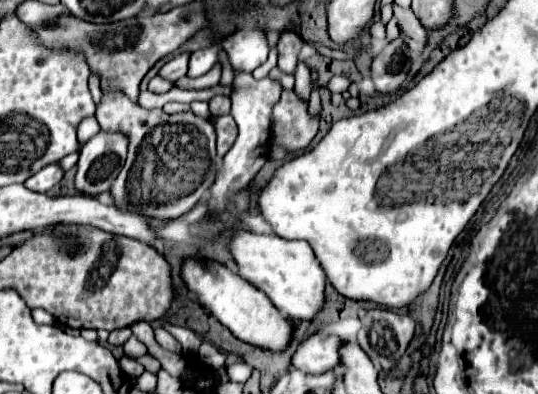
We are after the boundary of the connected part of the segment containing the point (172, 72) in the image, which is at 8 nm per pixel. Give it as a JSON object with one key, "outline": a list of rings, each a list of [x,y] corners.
{"outline":[[[181,53],[177,57],[173,57],[171,61],[167,61],[161,71],[159,71],[159,77],[167,79],[167,81],[177,81],[179,77],[183,77],[187,73],[187,61],[189,61],[189,55],[187,53]]]}

